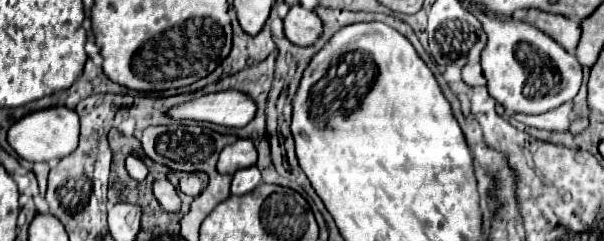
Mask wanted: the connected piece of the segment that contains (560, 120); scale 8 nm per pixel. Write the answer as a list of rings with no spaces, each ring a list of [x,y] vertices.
[[[564,103],[562,107],[558,107],[550,113],[538,115],[538,117],[528,117],[528,115],[516,115],[516,117],[518,117],[518,121],[522,121],[530,127],[536,127],[536,129],[568,131],[568,127],[572,123],[572,109],[574,109],[574,103]]]

